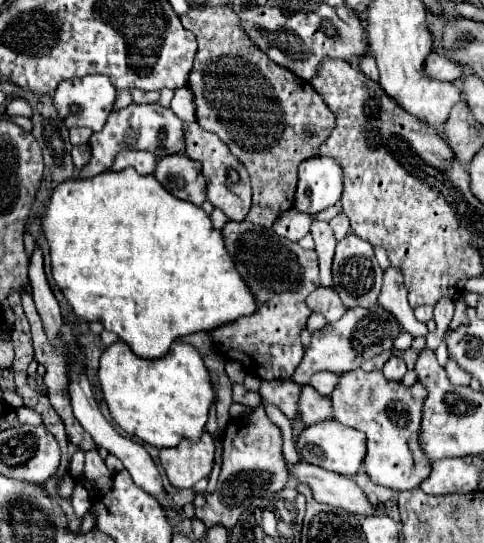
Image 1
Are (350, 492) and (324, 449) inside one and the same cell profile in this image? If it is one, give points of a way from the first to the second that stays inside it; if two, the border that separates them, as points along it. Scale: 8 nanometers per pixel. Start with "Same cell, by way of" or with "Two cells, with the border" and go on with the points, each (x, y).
Two cells, with the border (301, 460), (311, 463), (312, 465), (317, 465), (318, 467), (324, 468), (325, 470), (353, 478)

